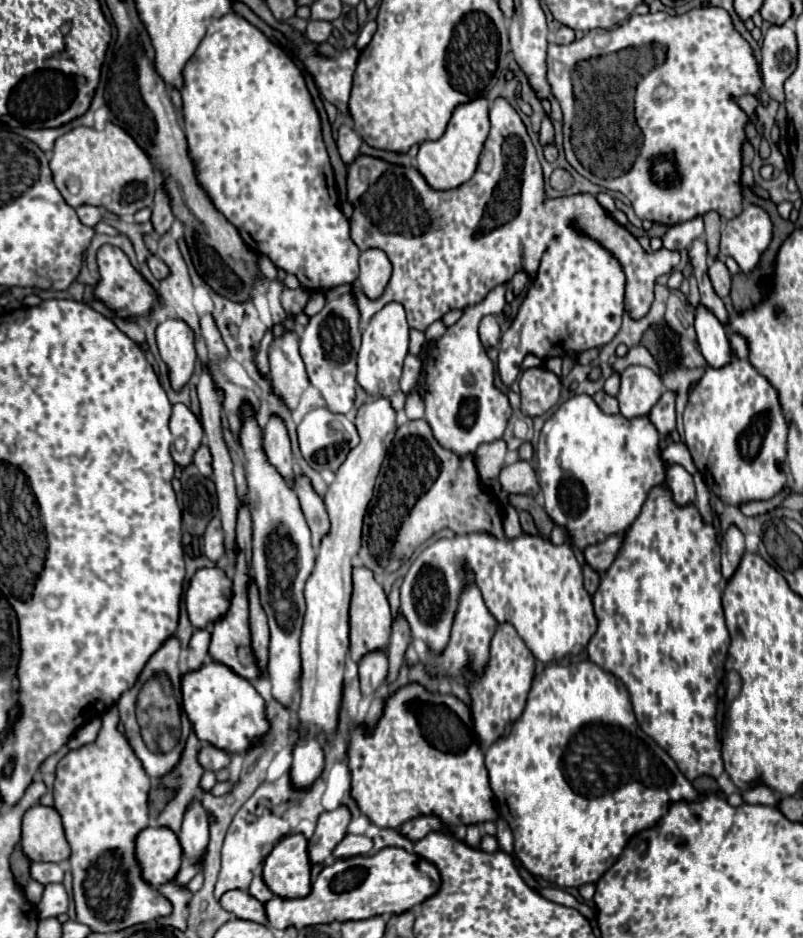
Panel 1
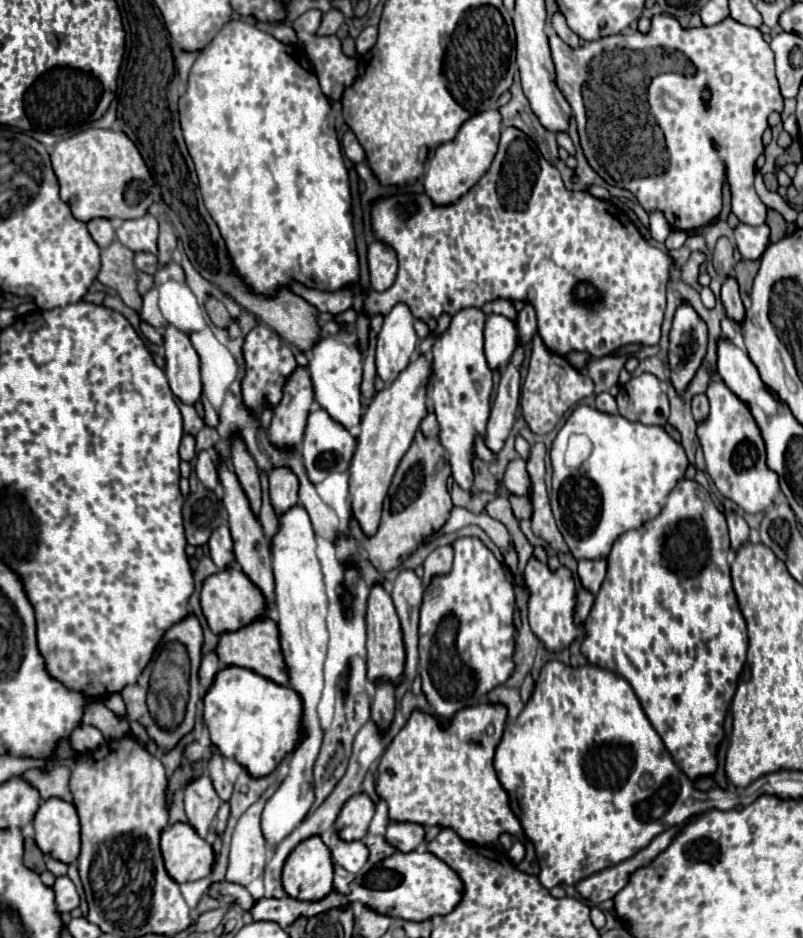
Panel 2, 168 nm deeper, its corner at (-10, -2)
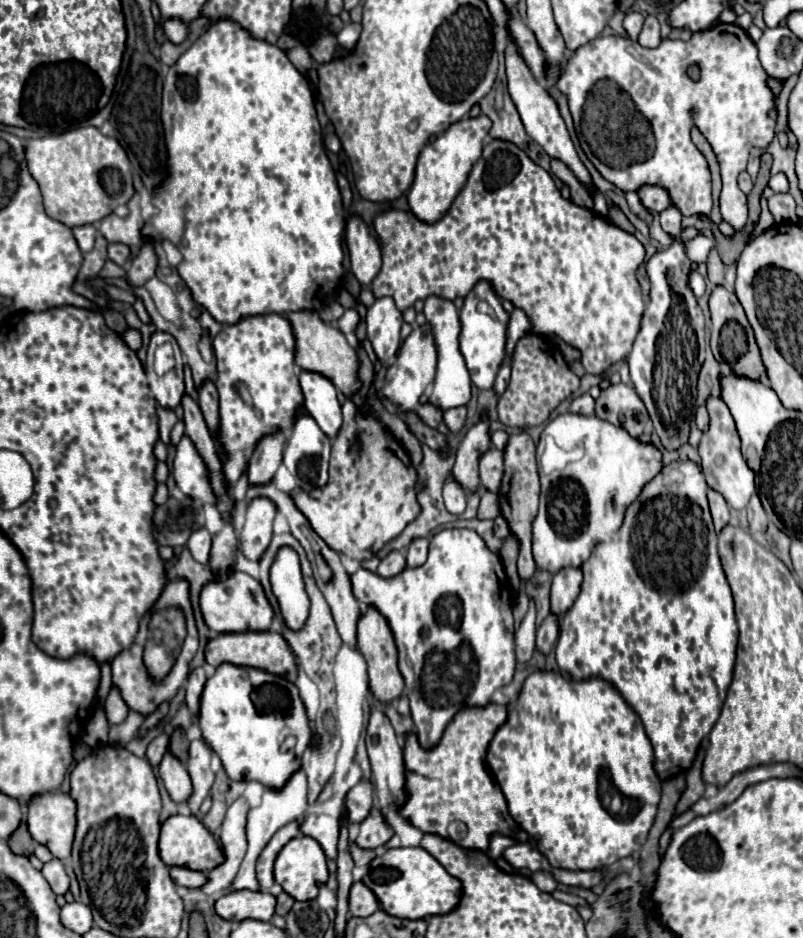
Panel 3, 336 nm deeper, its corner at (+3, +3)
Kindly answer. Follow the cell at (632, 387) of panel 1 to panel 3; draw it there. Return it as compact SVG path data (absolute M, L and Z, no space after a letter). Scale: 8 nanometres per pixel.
M616 384L602 390L596 400L594 416L624 428L632 438L640 438L648 422L644 402L636 396L636 390L630 384Z

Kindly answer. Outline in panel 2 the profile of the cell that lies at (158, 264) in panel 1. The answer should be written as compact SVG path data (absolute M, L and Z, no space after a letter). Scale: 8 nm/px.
M135 253L135 267L139 271L145 271L145 273L155 275L157 269L159 269L157 255L153 255L153 253Z

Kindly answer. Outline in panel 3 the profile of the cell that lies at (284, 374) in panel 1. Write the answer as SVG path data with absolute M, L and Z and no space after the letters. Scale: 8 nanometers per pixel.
M282 432L268 434L260 440L260 444L256 446L256 450L250 458L248 484L252 484L252 486L268 484L274 478L278 466L282 464L282 446L284 446Z

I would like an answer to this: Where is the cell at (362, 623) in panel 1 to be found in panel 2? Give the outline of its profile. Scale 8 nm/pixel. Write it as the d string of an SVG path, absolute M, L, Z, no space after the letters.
M375 583L371 587L369 599L367 599L367 677L371 683L379 679L387 679L391 683L397 683L401 677L401 669L405 665L405 647L401 637L401 625L393 607L391 595L385 591L383 585Z

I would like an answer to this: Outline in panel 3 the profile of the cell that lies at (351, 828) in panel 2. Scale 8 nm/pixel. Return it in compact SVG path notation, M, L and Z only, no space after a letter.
M360 780L346 796L348 822L362 822L372 810L372 782Z

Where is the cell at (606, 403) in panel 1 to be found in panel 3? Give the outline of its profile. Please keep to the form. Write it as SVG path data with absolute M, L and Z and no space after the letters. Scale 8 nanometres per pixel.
M582 394L578 396L572 406L570 406L570 412L574 414L582 414L582 416L592 416L594 414L594 398L590 394Z

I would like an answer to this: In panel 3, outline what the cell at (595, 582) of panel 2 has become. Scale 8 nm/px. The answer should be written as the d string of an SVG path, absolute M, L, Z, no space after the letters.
M562 568L552 580L550 612L558 620L562 620L562 616L574 604L578 592L580 592L580 568Z

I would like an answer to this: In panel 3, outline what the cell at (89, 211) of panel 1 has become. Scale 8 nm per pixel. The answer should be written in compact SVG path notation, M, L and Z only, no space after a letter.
M88 224L88 226L72 228L72 234L74 234L74 238L76 238L76 242L78 242L78 248L80 248L82 252L92 250L92 246L94 246L94 236L96 236L94 226Z

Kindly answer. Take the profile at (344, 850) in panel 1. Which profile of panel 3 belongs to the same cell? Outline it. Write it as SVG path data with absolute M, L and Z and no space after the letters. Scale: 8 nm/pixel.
M310 810L300 818L300 832L314 838L322 846L328 858L338 856L336 844L338 844L338 834L340 834L340 820L332 816L316 814Z

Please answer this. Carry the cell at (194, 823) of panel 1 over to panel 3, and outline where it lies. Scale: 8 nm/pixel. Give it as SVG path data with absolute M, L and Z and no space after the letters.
M166 750L160 766L158 766L160 778L166 786L166 790L170 792L172 800L176 802L186 802L188 796L192 794L192 782L190 782L190 774L186 770L186 766L170 752Z

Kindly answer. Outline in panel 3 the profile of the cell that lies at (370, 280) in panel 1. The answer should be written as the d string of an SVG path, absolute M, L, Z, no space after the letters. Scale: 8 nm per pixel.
M350 216L346 224L346 246L350 256L352 274L360 284L370 284L380 272L382 258L376 238L370 234L366 222L360 216Z

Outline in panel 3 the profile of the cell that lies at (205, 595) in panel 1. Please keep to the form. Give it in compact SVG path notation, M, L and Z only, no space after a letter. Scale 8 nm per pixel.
M234 572L226 580L212 580L200 594L200 608L208 628L216 632L264 632L270 630L274 608L268 602L262 584L244 572Z

